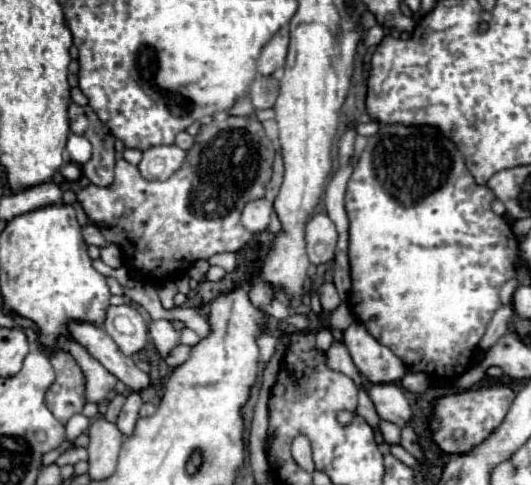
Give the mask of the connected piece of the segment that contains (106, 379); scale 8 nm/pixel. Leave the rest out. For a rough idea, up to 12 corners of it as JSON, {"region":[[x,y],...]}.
{"region":[[60,338],[58,347],[78,360],[86,376],[88,402],[100,402],[116,384],[78,342]]}

